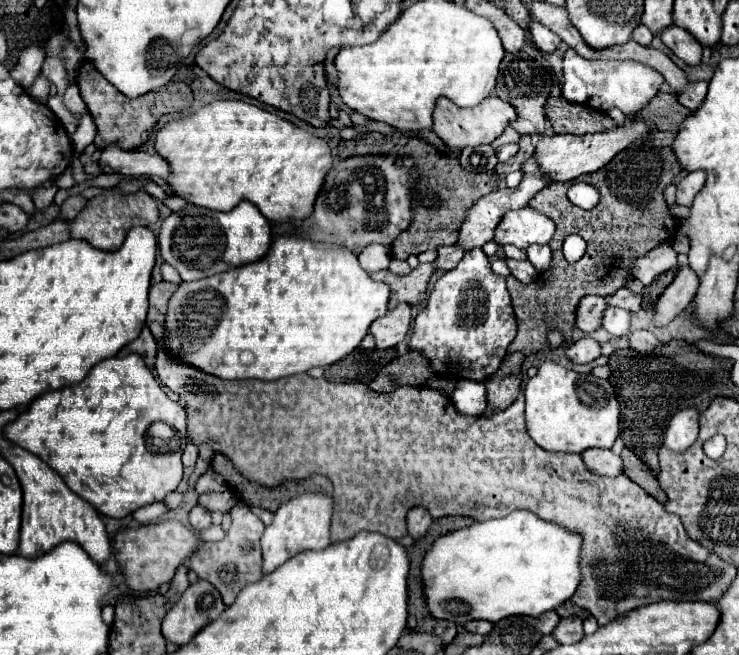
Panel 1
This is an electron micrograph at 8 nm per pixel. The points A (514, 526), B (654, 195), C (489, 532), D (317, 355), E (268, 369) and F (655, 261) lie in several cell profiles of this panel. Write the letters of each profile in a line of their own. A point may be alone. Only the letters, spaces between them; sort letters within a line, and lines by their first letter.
A C
B
D E
F

